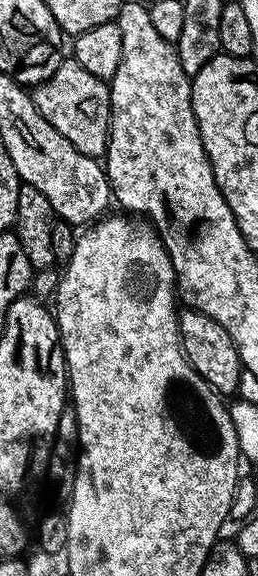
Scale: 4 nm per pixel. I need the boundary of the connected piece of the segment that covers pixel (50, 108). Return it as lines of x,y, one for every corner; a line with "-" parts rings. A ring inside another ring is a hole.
68,61
60,65
50,77
34,88
33,98
45,119
81,153
91,159
102,160
111,140
111,89
104,80
93,77
89,69

